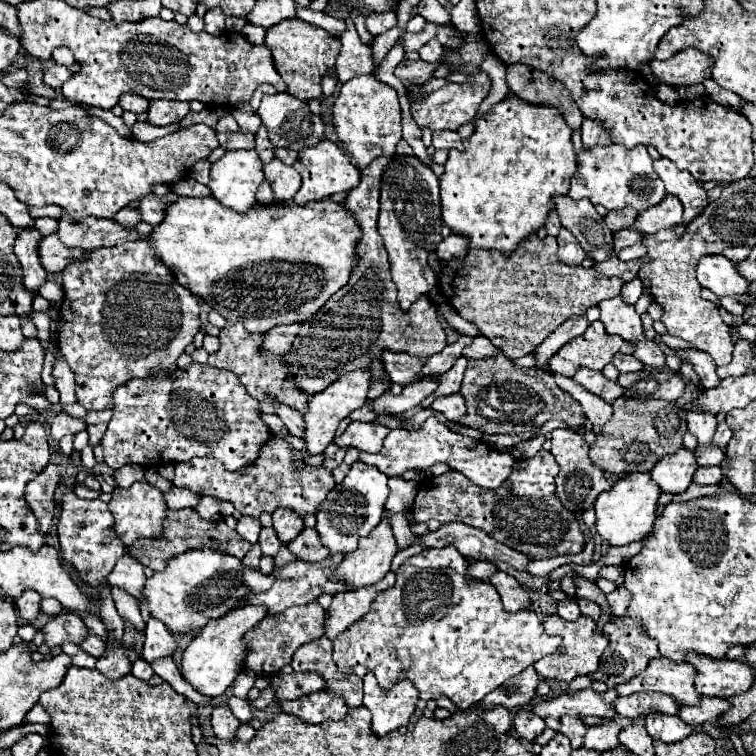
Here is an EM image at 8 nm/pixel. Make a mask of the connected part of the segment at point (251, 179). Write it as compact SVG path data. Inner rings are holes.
M254 149L226 151L212 163L208 187L222 205L248 211L256 203L256 189L264 181L262 161Z

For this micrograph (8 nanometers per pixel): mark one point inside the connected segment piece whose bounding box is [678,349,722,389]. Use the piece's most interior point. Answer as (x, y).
(706, 370)

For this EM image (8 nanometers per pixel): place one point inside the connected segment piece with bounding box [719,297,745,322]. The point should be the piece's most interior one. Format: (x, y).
(730, 304)

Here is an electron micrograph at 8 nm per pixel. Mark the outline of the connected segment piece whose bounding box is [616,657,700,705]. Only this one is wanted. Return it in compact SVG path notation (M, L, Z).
M652 659L644 675L616 687L618 695L634 695L640 691L658 691L676 697L684 705L698 705L700 695L694 687L696 667L690 663L672 663L670 659Z

